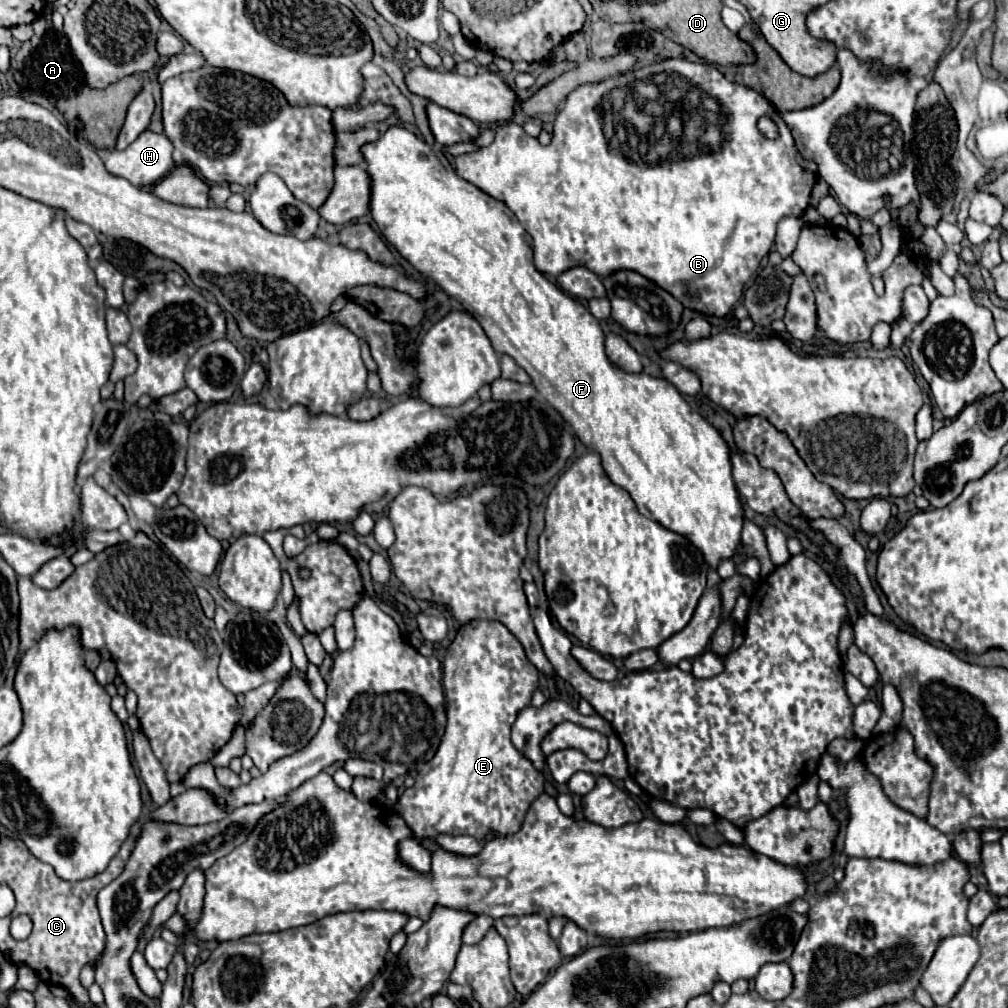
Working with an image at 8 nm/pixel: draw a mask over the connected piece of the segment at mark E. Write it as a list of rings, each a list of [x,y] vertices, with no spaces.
[[[475,619],[475,621],[463,625],[463,627],[457,631],[457,637],[455,637],[455,641],[449,645],[449,649],[447,649],[447,653],[445,653],[445,661],[443,661],[443,687],[445,687],[445,699],[447,699],[447,727],[445,727],[445,735],[443,735],[443,739],[441,739],[441,745],[439,745],[435,757],[421,767],[421,771],[419,771],[417,777],[415,777],[415,785],[413,785],[411,789],[405,789],[403,795],[399,797],[397,805],[395,805],[395,813],[401,815],[401,817],[407,821],[407,825],[411,827],[411,831],[415,833],[415,839],[405,839],[405,841],[399,843],[399,857],[401,857],[403,863],[407,863],[409,867],[413,867],[413,869],[417,869],[417,871],[429,871],[429,867],[431,867],[431,855],[429,855],[429,851],[427,851],[425,847],[419,845],[419,839],[423,839],[423,837],[433,837],[433,839],[435,839],[439,833],[451,833],[451,835],[471,835],[471,837],[475,837],[477,841],[483,841],[489,833],[511,835],[511,833],[515,833],[515,831],[521,827],[523,817],[525,817],[525,813],[527,813],[531,801],[543,793],[543,775],[541,775],[539,771],[535,771],[535,767],[531,765],[531,761],[525,759],[525,757],[513,747],[509,735],[511,735],[511,727],[513,727],[513,723],[515,723],[515,719],[517,719],[517,713],[519,713],[521,709],[525,709],[525,707],[531,705],[531,697],[533,697],[533,693],[537,691],[537,681],[539,681],[539,671],[537,671],[537,667],[531,665],[531,661],[527,659],[527,655],[525,655],[521,643],[517,641],[517,637],[515,637],[503,623],[499,623],[499,621],[481,621],[481,619]]]

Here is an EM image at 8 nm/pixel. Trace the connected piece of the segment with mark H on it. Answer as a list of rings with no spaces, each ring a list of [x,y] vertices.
[[[143,131],[127,149],[111,151],[105,167],[115,177],[123,177],[137,187],[147,187],[159,183],[175,169],[171,153],[173,145],[165,135]]]

